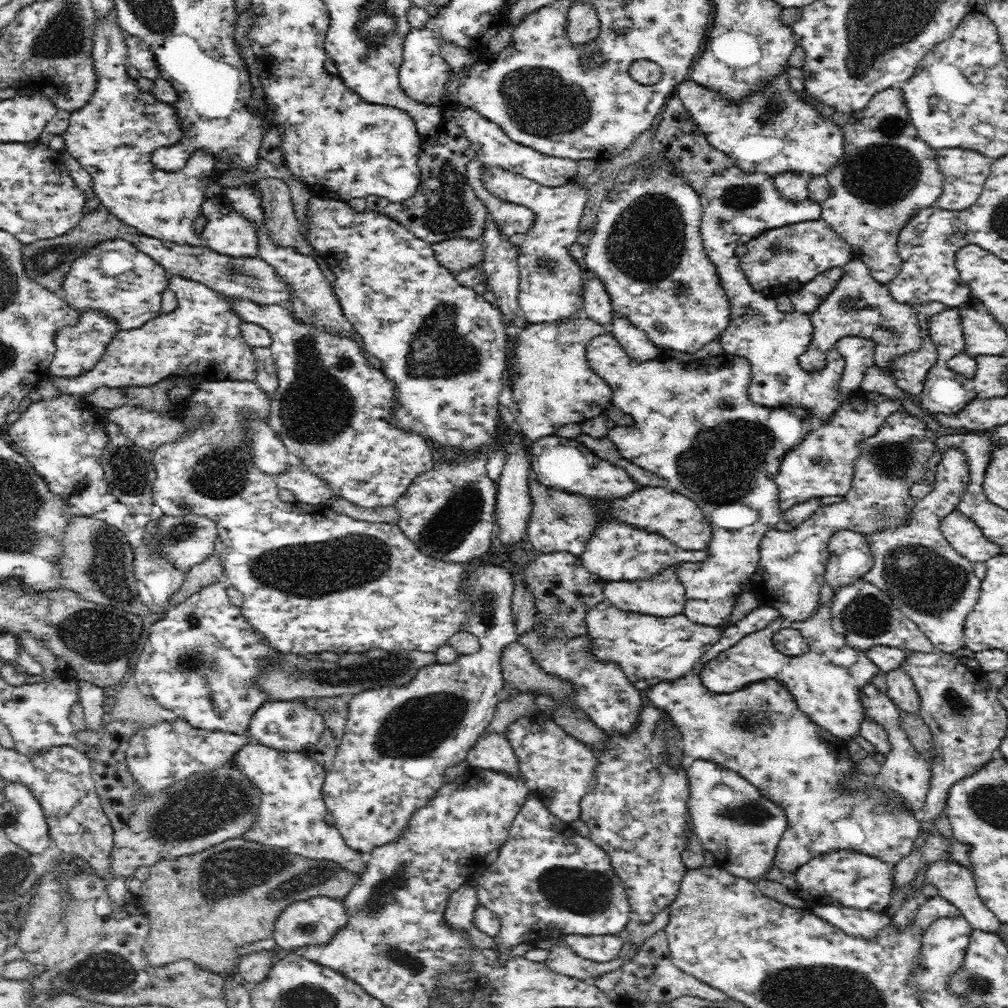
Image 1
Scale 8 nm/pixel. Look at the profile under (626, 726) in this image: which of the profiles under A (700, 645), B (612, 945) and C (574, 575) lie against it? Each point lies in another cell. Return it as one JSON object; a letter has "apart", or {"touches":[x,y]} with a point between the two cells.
{"A":{"touches":[611,663]},"B":"apart","C":{"touches":[555,639]}}

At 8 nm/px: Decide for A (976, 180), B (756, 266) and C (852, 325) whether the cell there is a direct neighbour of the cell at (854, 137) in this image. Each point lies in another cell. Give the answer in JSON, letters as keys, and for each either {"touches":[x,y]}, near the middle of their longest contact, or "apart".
{"A":{"touches":[940,174]},"B":{"touches":[839,236]},"C":{"touches":[869,271]}}

